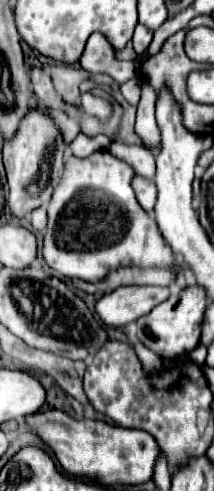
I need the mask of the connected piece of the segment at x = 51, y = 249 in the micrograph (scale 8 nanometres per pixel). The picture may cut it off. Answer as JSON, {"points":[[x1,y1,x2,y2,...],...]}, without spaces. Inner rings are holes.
{"points":[[97,151,85,159,69,157,65,161,63,179,55,189,53,199,47,207,49,221,43,239,43,259,51,269,55,269,67,279,97,283,97,279,101,279,101,275,107,275,113,267,121,267,121,265,165,267,165,263,173,263,175,255,163,243,155,221,141,209,141,205,135,199,131,187,133,177,135,177,133,167,127,161,111,155,109,151]]}

